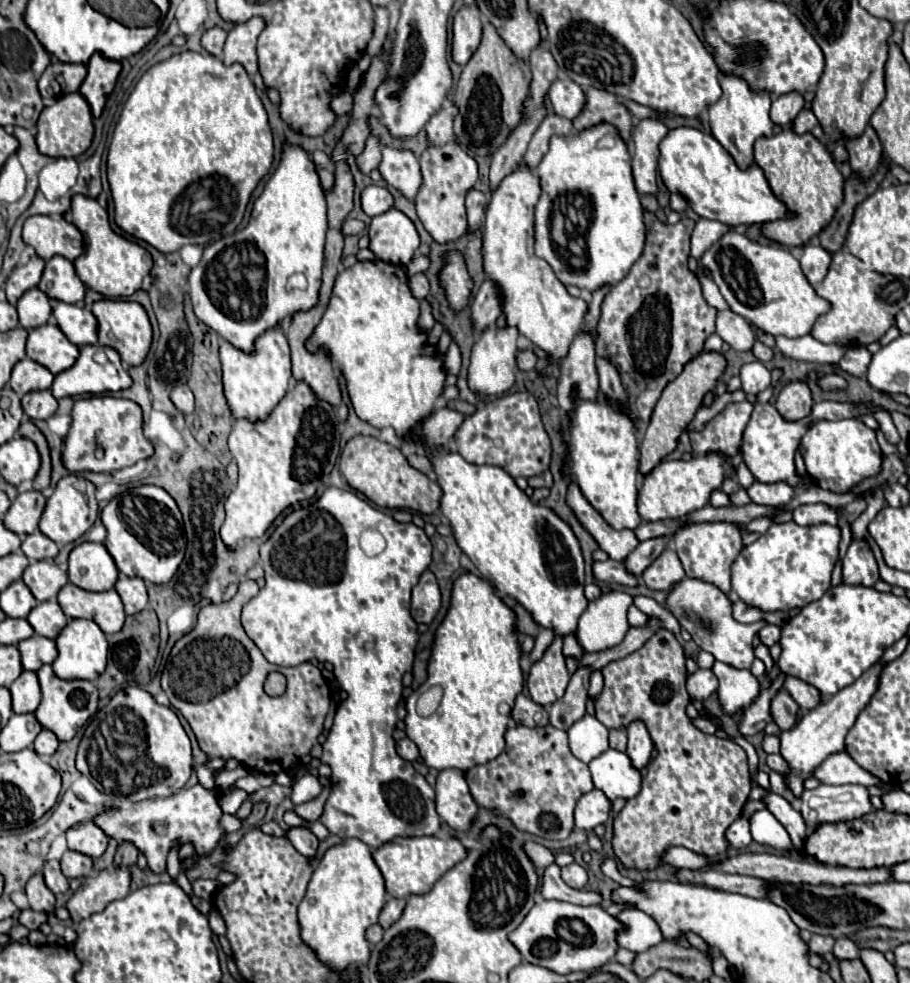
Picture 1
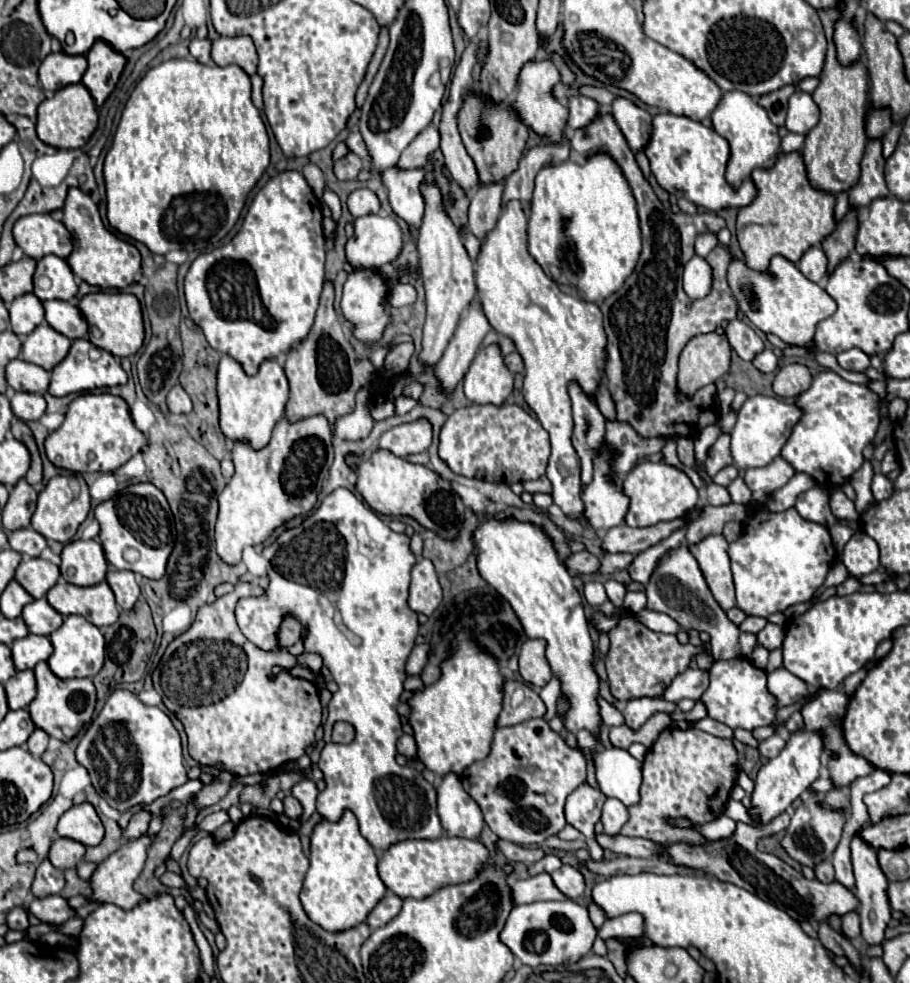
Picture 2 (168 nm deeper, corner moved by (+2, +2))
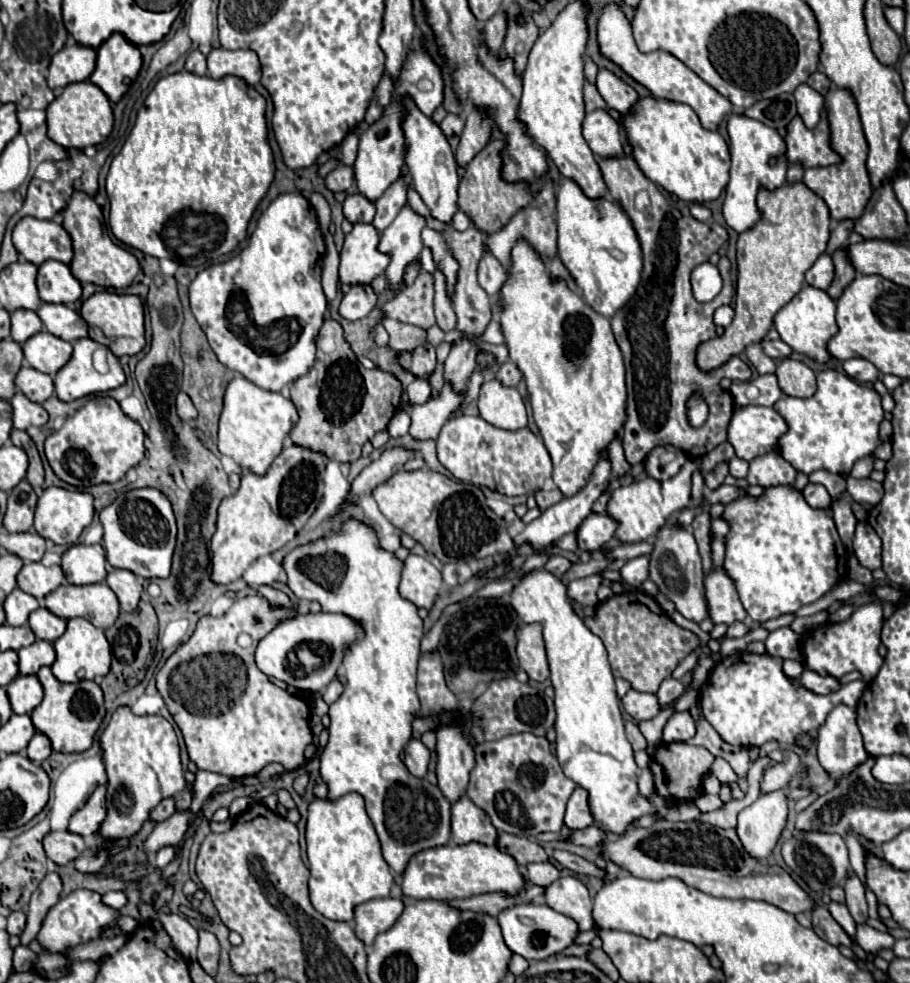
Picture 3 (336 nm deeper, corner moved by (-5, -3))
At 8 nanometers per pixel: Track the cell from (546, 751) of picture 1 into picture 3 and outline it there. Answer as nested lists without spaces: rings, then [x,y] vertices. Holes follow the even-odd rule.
[[[514,734],[476,746],[476,766],[470,772],[466,796],[490,816],[496,830],[534,838],[540,832],[560,832],[564,804],[574,788],[576,784],[564,776],[546,738]]]

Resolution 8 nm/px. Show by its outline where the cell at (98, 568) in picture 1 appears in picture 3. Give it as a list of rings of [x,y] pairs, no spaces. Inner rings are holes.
[[[74,544],[62,554],[62,570],[70,584],[104,582],[106,552],[100,544]]]

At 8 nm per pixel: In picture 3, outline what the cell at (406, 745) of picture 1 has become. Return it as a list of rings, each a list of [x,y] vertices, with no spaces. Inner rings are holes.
[[[410,740],[404,748],[404,764],[410,770],[412,776],[424,778],[428,772],[430,762],[430,750],[420,740]]]

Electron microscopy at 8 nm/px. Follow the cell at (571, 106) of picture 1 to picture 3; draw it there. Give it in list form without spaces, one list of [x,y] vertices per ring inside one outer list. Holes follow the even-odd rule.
[[[594,110],[586,114],[584,138],[590,150],[600,158],[624,156],[624,148],[620,142],[620,126],[606,110]]]

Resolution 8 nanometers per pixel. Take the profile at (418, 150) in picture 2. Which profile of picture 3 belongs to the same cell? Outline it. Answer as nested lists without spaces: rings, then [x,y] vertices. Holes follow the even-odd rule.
[[[398,178],[396,184],[392,184],[384,196],[380,196],[380,200],[376,200],[376,216],[372,220],[372,226],[382,232],[384,228],[388,228],[388,224],[392,224],[392,220],[396,218],[396,214],[402,210],[402,206],[406,204],[406,190],[410,186],[410,178]]]

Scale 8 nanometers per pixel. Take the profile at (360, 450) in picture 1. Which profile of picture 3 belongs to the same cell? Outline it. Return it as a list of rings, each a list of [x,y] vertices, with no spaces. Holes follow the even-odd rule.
[[[400,470],[380,484],[372,496],[384,518],[394,528],[412,536],[442,564],[488,562],[492,556],[514,548],[504,518],[488,510],[486,496],[480,486],[454,482],[448,476],[430,470]]]

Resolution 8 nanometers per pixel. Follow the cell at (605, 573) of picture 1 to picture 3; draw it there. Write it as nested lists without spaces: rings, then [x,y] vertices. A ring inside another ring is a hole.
[[[550,556],[548,562],[544,564],[544,570],[550,572],[550,574],[554,574],[554,576],[560,576],[560,574],[564,574],[570,566],[572,566],[572,564],[570,564],[564,556]]]

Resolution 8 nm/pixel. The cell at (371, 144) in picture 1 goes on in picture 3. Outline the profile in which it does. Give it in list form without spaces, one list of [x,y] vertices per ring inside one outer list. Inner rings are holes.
[[[340,164],[336,170],[332,170],[326,176],[326,188],[332,192],[346,192],[352,188],[354,184],[354,176],[352,176],[352,168],[346,164]]]

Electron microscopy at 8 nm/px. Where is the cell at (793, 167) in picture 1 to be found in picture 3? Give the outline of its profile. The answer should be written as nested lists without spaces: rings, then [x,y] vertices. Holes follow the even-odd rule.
[[[802,182],[796,184],[784,184],[782,188],[774,192],[760,190],[758,194],[758,208],[762,210],[762,218],[756,222],[754,228],[742,232],[738,236],[736,246],[736,266],[738,266],[738,278],[736,278],[736,316],[732,324],[726,328],[724,336],[718,336],[714,340],[704,342],[698,348],[698,364],[704,370],[718,368],[724,364],[724,360],[730,360],[738,352],[742,352],[746,346],[760,342],[766,338],[768,330],[774,326],[776,312],[788,304],[804,286],[804,272],[816,262],[820,254],[824,254],[828,238],[830,238],[830,212],[822,198],[818,198],[810,188],[806,188]]]

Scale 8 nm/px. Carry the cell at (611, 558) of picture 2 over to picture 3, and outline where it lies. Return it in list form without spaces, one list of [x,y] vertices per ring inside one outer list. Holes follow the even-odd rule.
[[[600,574],[586,576],[586,578],[580,578],[580,580],[572,580],[570,586],[568,586],[568,598],[576,600],[582,606],[594,608],[598,604],[596,590],[598,590],[598,584],[600,582],[602,582],[602,576]]]

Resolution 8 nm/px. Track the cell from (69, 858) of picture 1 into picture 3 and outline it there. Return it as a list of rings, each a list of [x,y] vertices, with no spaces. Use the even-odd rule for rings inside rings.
[[[68,830],[48,832],[44,836],[42,844],[44,844],[46,856],[52,862],[56,862],[56,864],[68,864],[68,862],[72,862],[86,848],[82,836],[78,836],[74,832],[68,832]]]

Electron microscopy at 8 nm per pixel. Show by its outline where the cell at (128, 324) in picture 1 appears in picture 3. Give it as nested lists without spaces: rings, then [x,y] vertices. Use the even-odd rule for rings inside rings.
[[[96,292],[80,306],[80,316],[88,324],[88,336],[104,346],[108,346],[114,356],[134,356],[138,354],[146,340],[144,340],[144,308],[138,296],[132,294],[110,294],[110,292]]]

